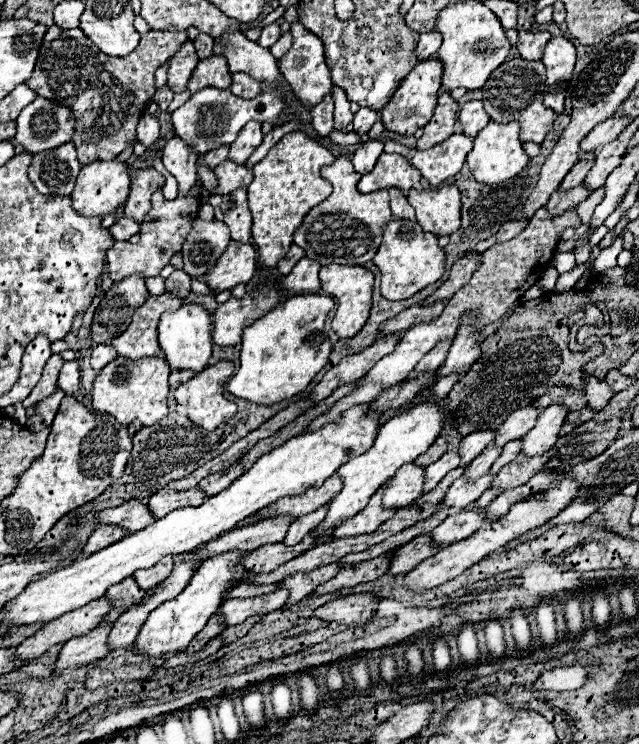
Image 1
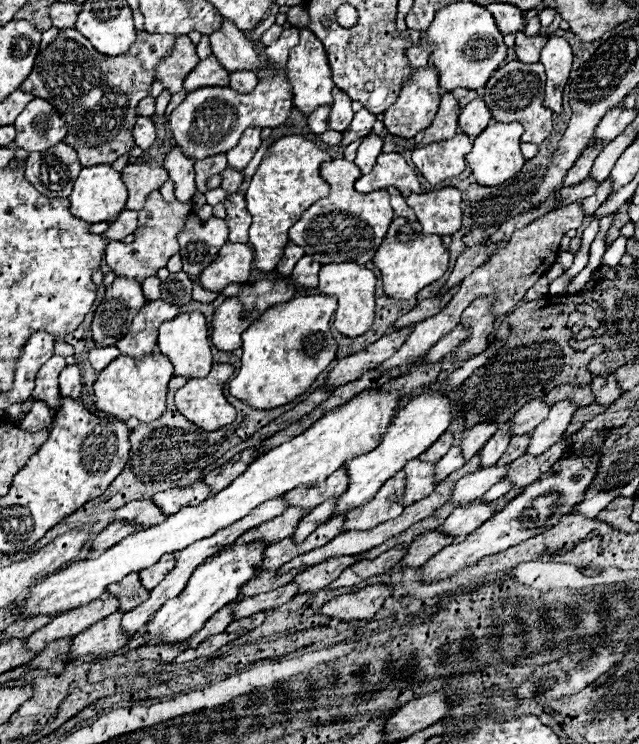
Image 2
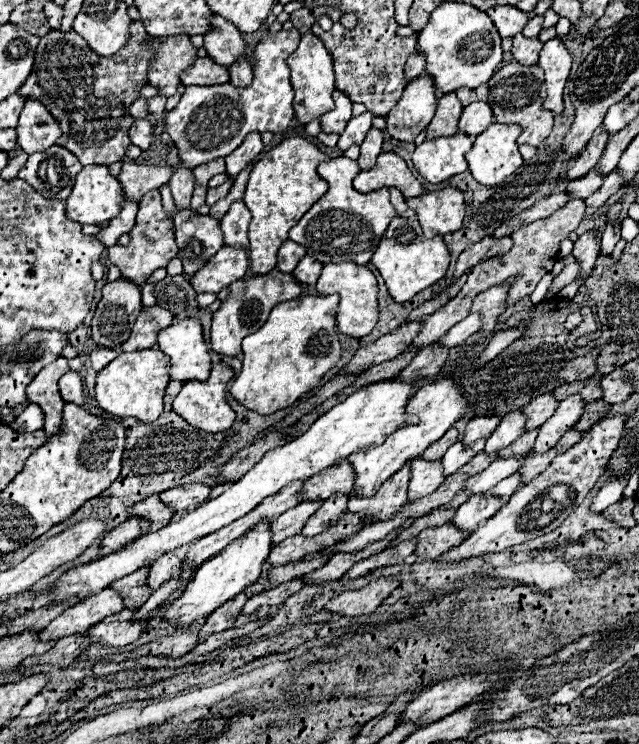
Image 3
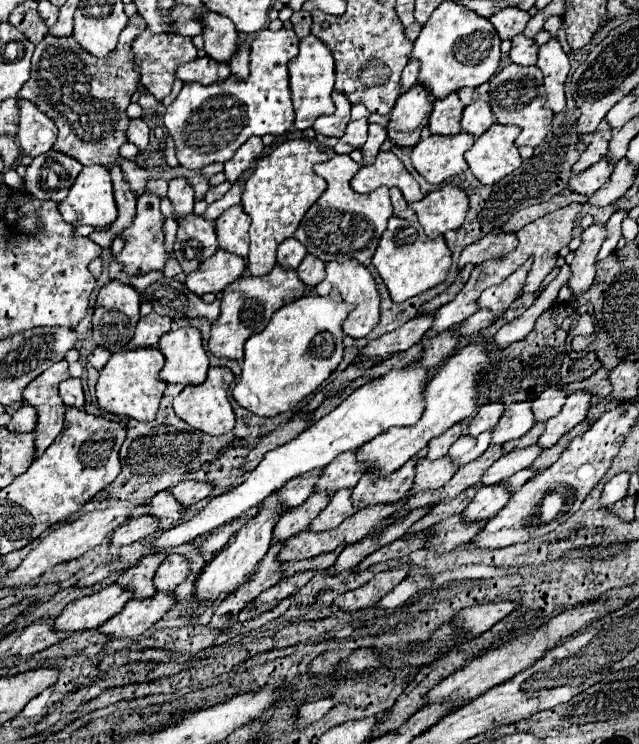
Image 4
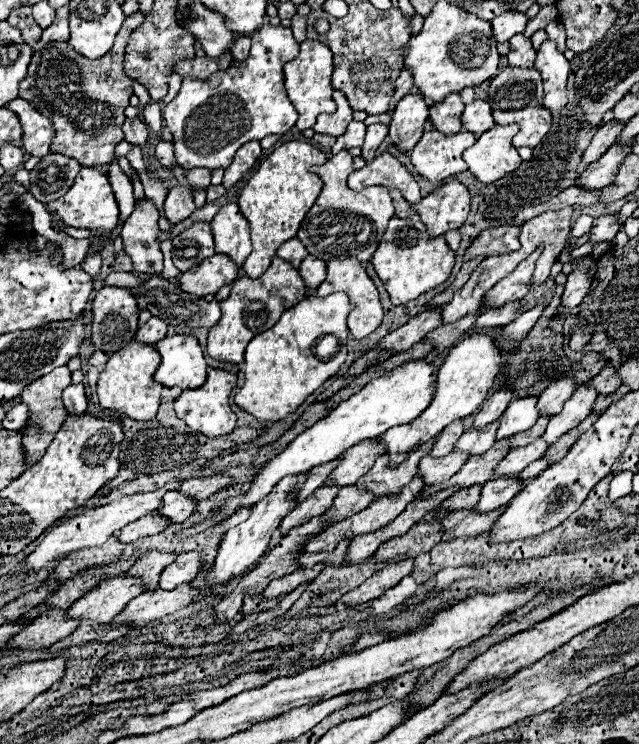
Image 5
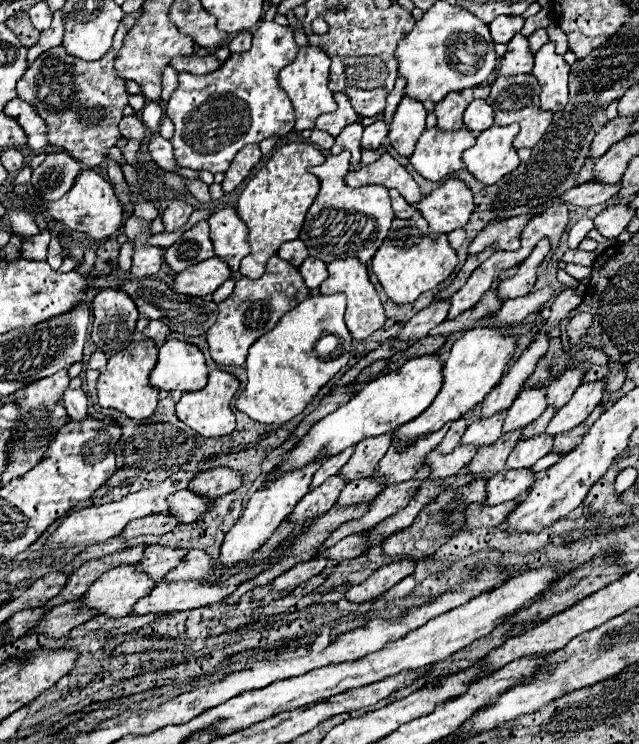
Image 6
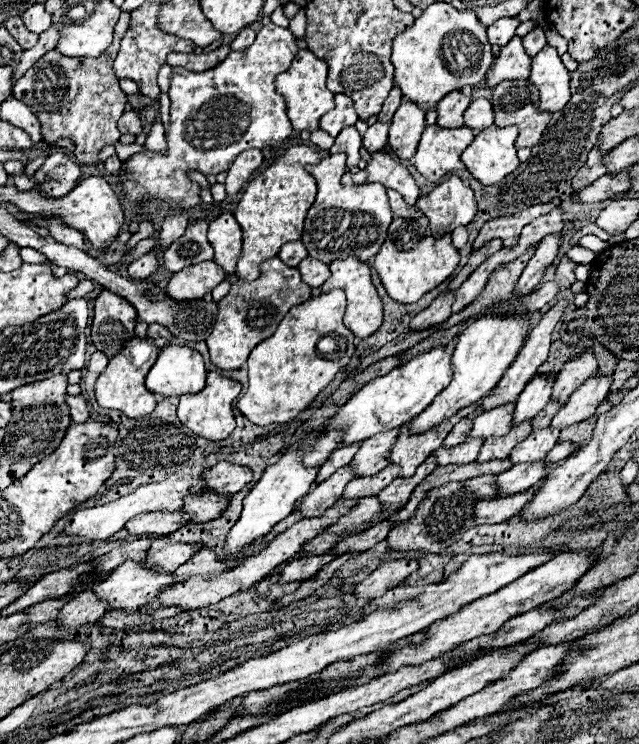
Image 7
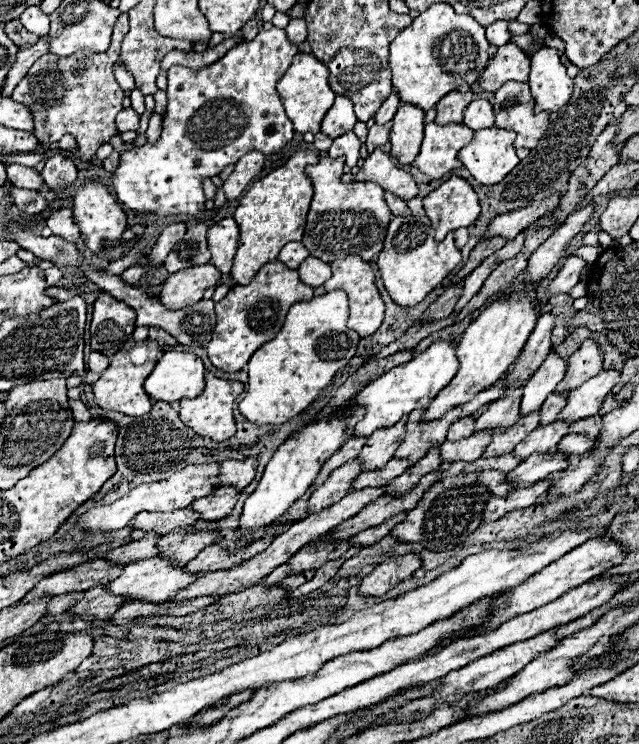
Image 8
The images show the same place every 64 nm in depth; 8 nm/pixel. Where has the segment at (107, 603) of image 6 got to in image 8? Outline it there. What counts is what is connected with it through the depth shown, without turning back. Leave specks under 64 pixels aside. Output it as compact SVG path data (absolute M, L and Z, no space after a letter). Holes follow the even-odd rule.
M154 556L154 558L126 564L122 568L122 574L106 584L106 590L114 596L124 596L126 602L136 602L136 600L158 602L158 600L166 600L166 598L174 596L174 592L178 592L178 588L186 588L186 584L190 584L190 580L194 580L194 576L200 576L200 574L186 574L186 572L182 572L182 566L172 566L170 560L162 560L162 558Z

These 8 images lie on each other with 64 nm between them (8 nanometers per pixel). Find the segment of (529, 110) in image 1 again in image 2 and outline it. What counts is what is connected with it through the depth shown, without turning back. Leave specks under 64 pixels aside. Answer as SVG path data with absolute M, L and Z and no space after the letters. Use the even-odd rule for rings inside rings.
M508 62L506 66L498 68L492 78L484 86L484 96L482 100L486 102L492 118L496 122L520 122L524 126L522 142L530 144L542 144L548 134L552 132L552 112L542 106L544 102L544 66L540 62L534 64L524 64L524 62Z

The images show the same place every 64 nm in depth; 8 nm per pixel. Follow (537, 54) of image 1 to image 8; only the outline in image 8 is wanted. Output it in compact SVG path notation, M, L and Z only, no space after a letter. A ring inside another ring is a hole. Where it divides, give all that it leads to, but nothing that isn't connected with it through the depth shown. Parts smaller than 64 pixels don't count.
M504 44L498 48L480 76L480 86L488 92L496 92L504 82L528 82L530 72L530 58L520 50L516 44Z

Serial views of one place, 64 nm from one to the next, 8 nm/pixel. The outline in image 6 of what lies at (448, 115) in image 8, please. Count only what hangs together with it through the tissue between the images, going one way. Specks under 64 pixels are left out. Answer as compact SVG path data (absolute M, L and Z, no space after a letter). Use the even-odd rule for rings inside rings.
M450 92L442 102L434 106L434 114L438 118L440 130L460 130L462 128L462 112L466 110L466 100L460 92Z

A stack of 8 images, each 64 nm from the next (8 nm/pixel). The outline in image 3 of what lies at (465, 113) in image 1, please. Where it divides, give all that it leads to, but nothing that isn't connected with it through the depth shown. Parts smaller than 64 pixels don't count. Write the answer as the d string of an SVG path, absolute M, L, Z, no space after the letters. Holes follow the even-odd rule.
M478 100L478 102L468 104L462 110L462 116L460 116L460 132L462 134L468 134L468 136L478 136L482 130L488 128L490 122L494 122L490 106L486 102Z

